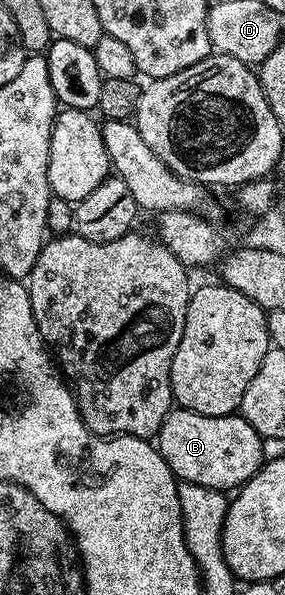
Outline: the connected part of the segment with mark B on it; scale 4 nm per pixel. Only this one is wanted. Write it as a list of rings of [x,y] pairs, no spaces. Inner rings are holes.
[[[171,409],[158,429],[156,445],[175,478],[223,492],[237,491],[264,461],[263,438],[237,413],[204,416],[191,410]]]

